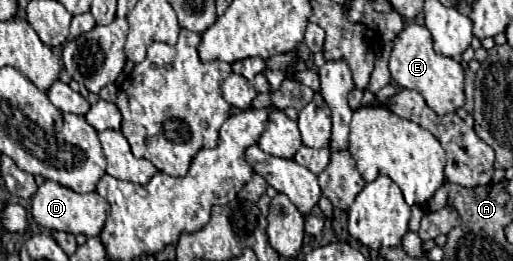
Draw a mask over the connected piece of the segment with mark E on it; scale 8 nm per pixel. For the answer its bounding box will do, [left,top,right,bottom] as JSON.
[389,25,465,113]

